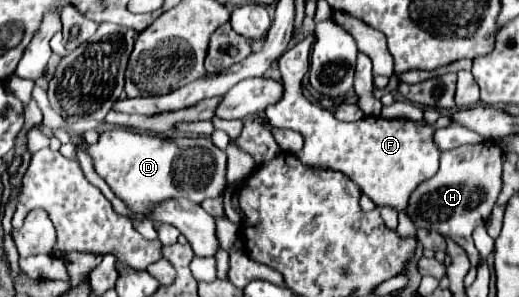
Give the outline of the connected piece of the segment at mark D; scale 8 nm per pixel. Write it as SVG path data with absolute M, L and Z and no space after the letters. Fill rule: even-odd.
M45 101L39 107L43 111L43 125L65 131L71 137L71 143L93 159L97 175L107 181L111 191L137 213L147 215L149 205L155 205L163 199L187 197L193 203L201 203L203 199L219 197L225 191L227 157L225 151L217 149L209 137L161 141L159 137L147 137L127 129L111 129L101 133L97 143L87 145Z

